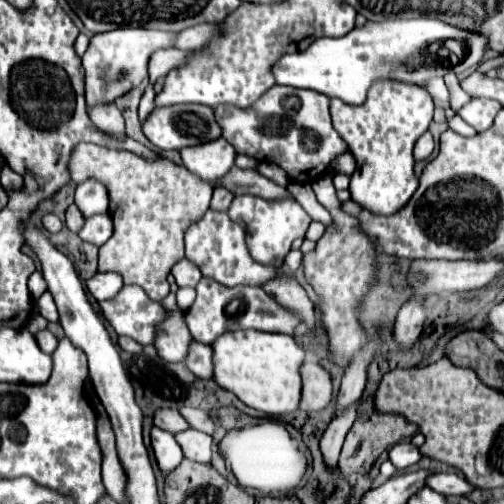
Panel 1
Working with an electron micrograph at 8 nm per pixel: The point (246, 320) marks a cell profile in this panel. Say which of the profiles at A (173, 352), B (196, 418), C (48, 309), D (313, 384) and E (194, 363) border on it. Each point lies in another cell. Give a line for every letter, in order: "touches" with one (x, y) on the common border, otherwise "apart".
A: touches (187, 327)
B: apart
C: apart
D: apart
E: touches (202, 342)

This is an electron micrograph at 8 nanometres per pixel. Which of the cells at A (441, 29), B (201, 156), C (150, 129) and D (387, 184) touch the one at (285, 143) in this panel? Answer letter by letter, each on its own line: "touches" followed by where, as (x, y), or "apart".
A: touches (304, 88)
B: touches (230, 144)
C: touches (218, 122)
D: touches (334, 126)

